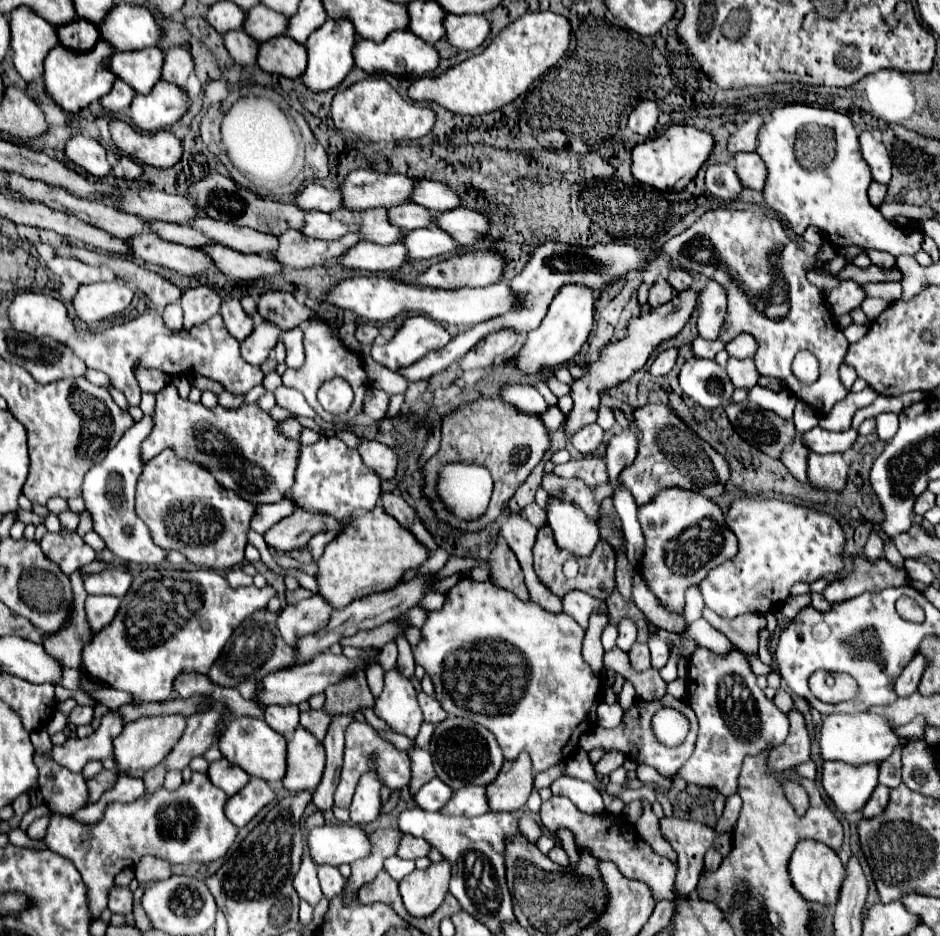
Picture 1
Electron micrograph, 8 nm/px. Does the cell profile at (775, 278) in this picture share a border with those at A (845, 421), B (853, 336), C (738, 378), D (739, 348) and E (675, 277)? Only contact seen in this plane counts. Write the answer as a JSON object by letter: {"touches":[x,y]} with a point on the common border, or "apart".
{"A":{"touches":[833,406]},"B":{"touches":[845,337]},"C":{"touches":[756,368]},"D":{"touches":[751,335]},"E":{"touches":[683,269]}}

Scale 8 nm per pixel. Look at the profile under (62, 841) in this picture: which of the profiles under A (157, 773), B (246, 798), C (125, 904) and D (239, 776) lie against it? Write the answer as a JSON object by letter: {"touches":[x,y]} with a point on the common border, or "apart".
{"A":{"touches":[154,792]},"B":{"touches":[227,816]},"C":{"touches":[107,894]},"D":{"touches":[217,785]}}

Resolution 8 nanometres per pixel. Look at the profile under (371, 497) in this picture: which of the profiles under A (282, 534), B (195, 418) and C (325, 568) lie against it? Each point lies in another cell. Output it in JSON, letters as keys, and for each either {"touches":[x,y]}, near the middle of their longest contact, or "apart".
{"A":{"touches":[319,514]},"B":{"touches":[295,469]},"C":{"touches":[361,510]}}

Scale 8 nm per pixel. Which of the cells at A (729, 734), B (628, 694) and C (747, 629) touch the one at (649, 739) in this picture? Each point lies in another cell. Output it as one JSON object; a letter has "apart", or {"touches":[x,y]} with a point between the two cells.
{"A":{"touches":[696,734]},"B":{"touches":[631,705]},"C":"apart"}

